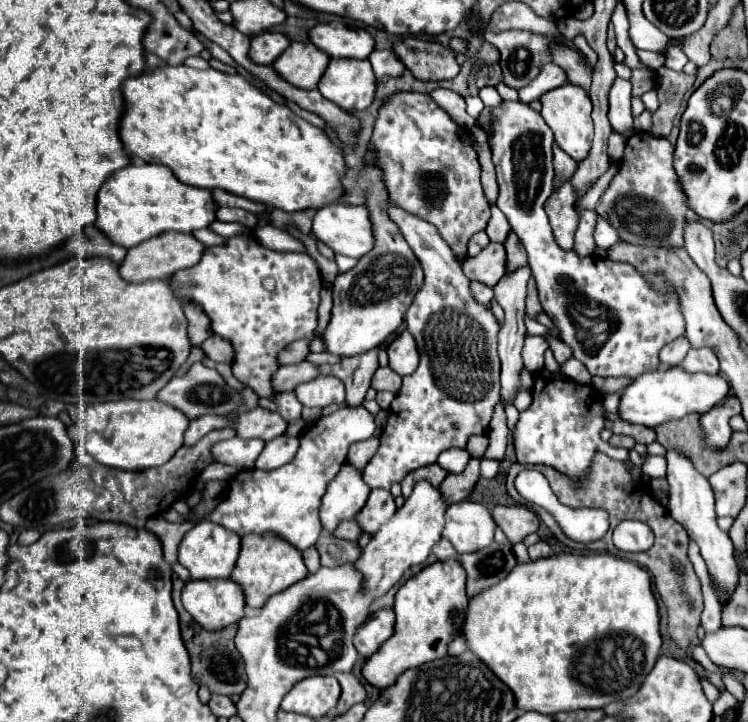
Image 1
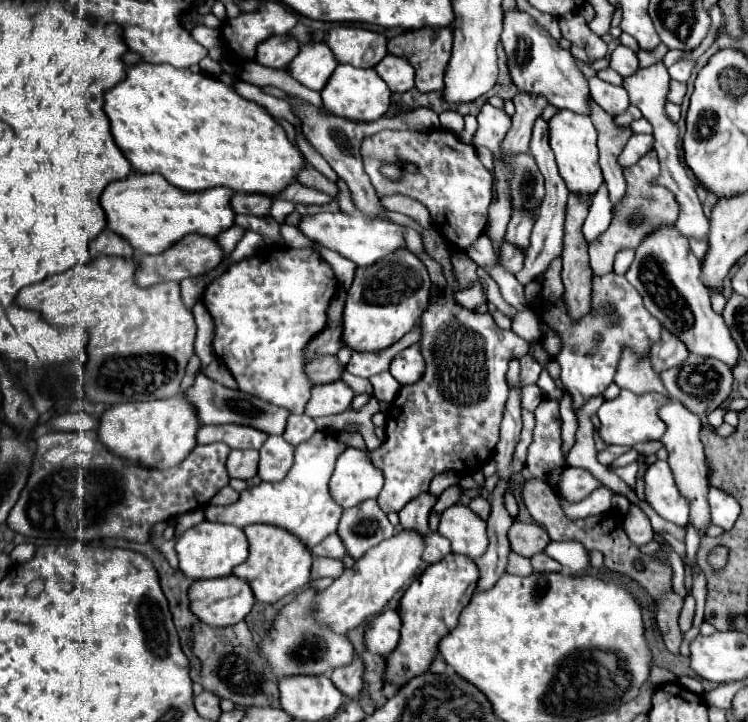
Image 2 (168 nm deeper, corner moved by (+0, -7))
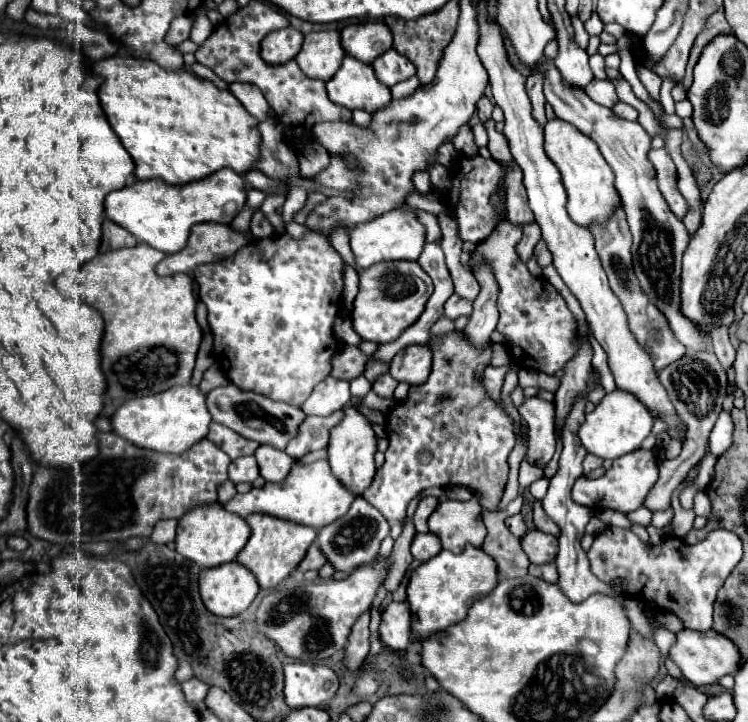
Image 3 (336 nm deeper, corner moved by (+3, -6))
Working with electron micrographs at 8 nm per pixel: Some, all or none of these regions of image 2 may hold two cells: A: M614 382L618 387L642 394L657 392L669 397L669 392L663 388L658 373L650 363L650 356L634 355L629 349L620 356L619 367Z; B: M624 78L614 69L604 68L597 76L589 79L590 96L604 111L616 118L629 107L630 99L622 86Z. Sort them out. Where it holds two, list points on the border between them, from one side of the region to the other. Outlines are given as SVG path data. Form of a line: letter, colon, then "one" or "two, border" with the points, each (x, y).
A: one
B: two, border (596, 76), (616, 86), (621, 86)

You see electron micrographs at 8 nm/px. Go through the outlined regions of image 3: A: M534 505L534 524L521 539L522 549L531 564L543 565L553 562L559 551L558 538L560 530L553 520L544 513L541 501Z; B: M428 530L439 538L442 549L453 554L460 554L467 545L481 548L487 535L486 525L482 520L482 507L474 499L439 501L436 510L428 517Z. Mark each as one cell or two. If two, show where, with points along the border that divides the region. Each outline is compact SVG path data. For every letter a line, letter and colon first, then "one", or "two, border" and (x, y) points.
A: two, border (533, 527), (545, 532), (556, 536)
B: one

